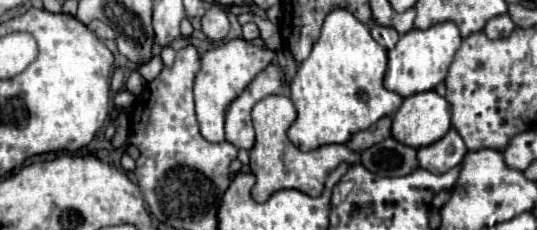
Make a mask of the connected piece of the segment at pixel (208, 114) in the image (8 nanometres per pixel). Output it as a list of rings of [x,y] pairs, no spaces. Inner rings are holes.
[[[232,39],[218,47],[212,47],[202,55],[202,67],[196,73],[194,81],[194,99],[196,99],[196,117],[200,123],[200,133],[206,141],[220,143],[224,141],[224,113],[244,89],[246,85],[276,59],[274,51],[266,47],[258,47],[244,39]]]

